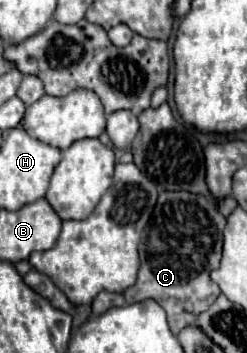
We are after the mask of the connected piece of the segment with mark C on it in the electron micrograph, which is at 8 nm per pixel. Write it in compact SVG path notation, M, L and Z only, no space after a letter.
M161 192L153 216L141 234L139 278L135 286L125 292L127 300L141 302L153 298L167 312L173 334L193 324L195 316L205 312L221 294L217 284L211 282L209 272L221 262L223 226L225 218L209 198L189 192Z

